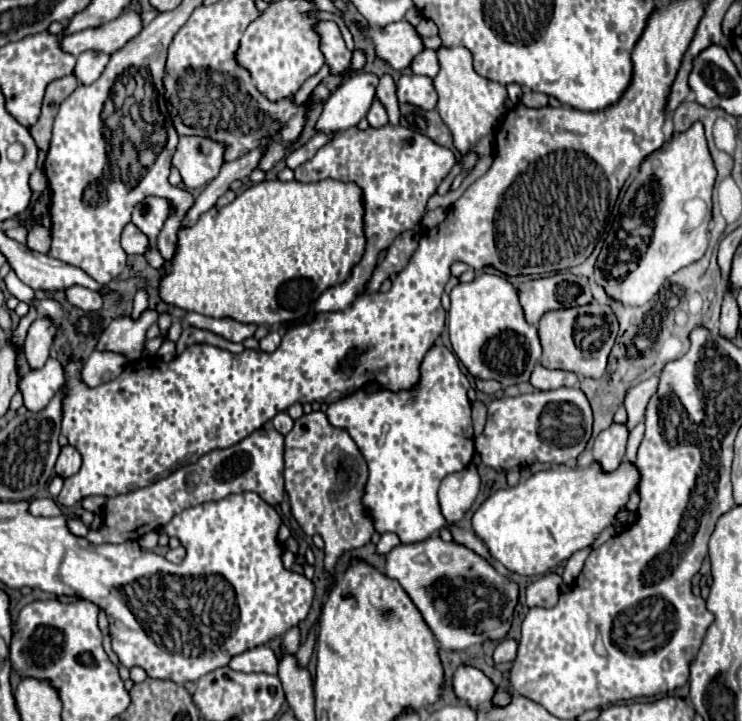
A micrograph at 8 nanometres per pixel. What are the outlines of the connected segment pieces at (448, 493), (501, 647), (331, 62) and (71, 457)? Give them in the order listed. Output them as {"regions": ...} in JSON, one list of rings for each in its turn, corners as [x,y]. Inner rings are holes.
{"regions":[[[[474,464],[456,474],[448,474],[438,490],[438,500],[444,520],[448,524],[458,522],[472,506],[478,492],[480,492],[480,476]]],[[[504,638],[498,642],[496,650],[494,650],[494,662],[502,664],[502,662],[514,662],[516,660],[516,652],[518,652],[518,642],[514,638]]],[[[316,22],[314,32],[320,36],[320,50],[324,54],[326,66],[330,68],[330,74],[332,76],[342,74],[352,60],[352,52],[346,48],[338,24],[336,22]]],[[[64,446],[56,462],[56,474],[60,478],[68,478],[68,476],[74,476],[80,470],[80,466],[82,466],[80,452],[74,446]]]]}

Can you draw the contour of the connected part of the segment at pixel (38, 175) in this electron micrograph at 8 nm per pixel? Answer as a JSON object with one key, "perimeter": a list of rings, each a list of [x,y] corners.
{"perimeter":[[[38,169],[29,179],[29,185],[32,192],[41,194],[48,186],[48,180],[46,178],[43,169]]]}

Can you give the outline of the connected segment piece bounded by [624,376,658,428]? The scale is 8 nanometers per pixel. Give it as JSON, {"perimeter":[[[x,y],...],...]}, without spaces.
{"perimeter":[[[654,376],[650,380],[644,380],[638,386],[632,386],[626,390],[624,408],[628,412],[628,428],[634,428],[644,418],[646,404],[648,404],[652,392],[656,392],[656,384],[658,384],[658,378]]]}

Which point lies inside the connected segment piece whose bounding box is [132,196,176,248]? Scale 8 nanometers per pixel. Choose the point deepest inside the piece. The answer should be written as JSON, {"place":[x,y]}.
{"place":[150,215]}

